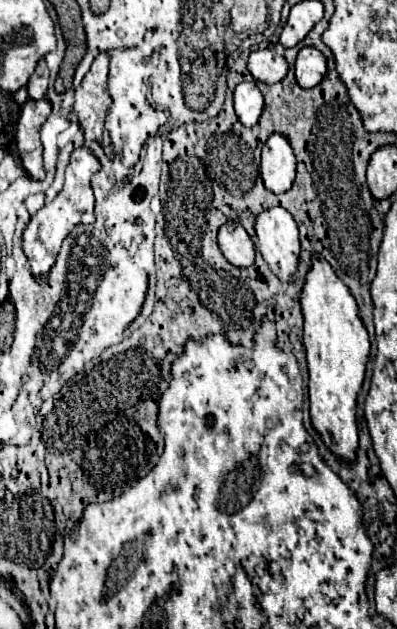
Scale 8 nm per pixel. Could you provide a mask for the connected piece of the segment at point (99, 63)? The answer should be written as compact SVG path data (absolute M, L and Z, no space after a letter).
M106 52L94 58L90 72L76 88L76 102L72 108L72 116L78 118L84 138L96 140L98 144L102 144L104 150L110 148L110 136L106 134L106 128L104 128L104 116L110 106L110 94L106 86L108 62L110 62L110 56Z

